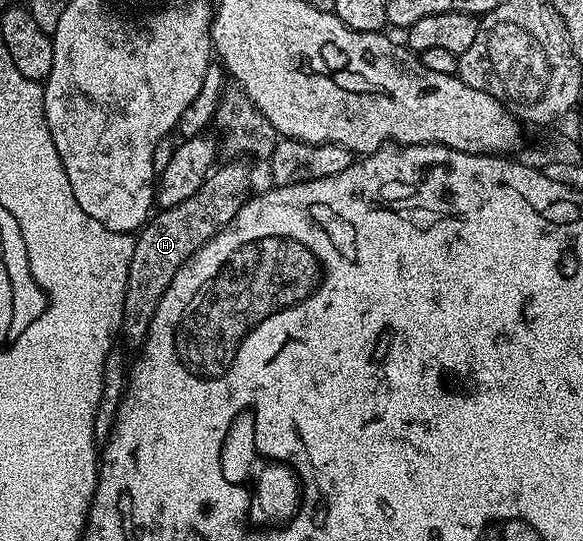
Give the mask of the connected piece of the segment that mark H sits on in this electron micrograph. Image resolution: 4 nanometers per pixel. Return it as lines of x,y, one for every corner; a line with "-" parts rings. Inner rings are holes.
222,163
210,172
203,186
199,186
199,190
191,194
191,198
179,202
179,206
160,209
145,227
136,233
131,266
127,274
120,331
127,343
134,346
145,343
151,330
151,318
155,318
155,310
159,310
159,298
163,298
167,286
171,286
171,278
175,278
179,266
183,266
183,262
187,262
211,238
215,238
219,230
226,228
231,218
239,214
239,210
249,199
249,168
245,165
248,163
229,163
233,164

